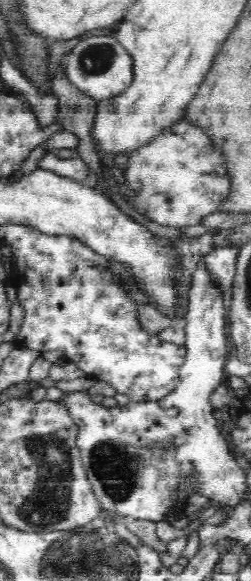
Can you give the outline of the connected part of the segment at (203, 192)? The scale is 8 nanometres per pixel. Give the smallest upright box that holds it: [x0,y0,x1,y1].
[124,117,232,228]

